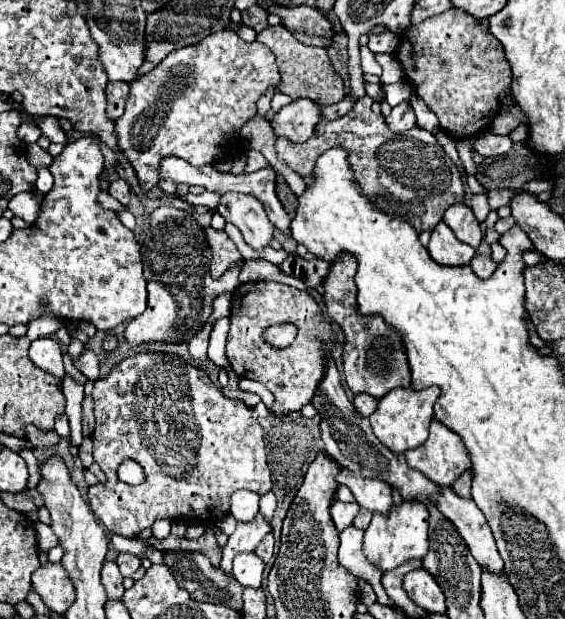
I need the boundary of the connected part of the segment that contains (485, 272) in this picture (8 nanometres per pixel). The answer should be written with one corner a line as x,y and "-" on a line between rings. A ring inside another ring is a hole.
476,255
472,261
470,261
470,267
472,271
480,277
480,279
488,279
494,271
496,271
496,263
492,257
486,257
486,255

